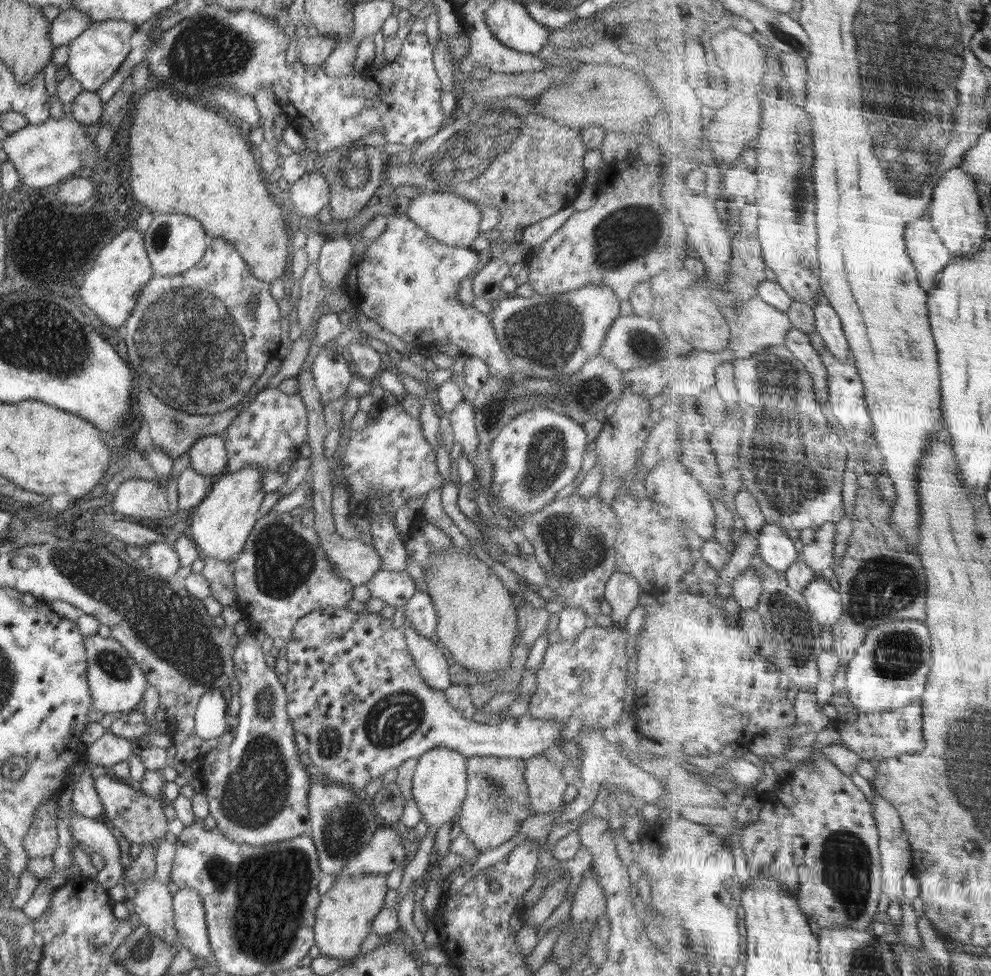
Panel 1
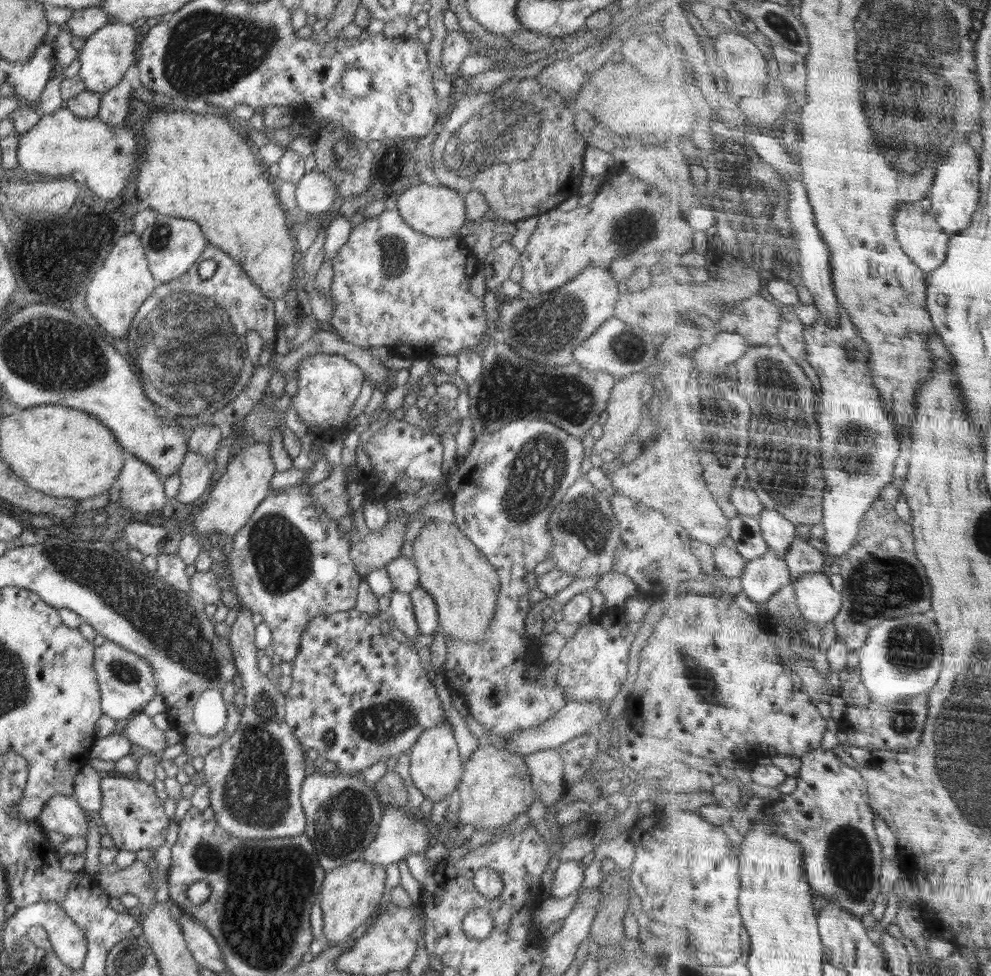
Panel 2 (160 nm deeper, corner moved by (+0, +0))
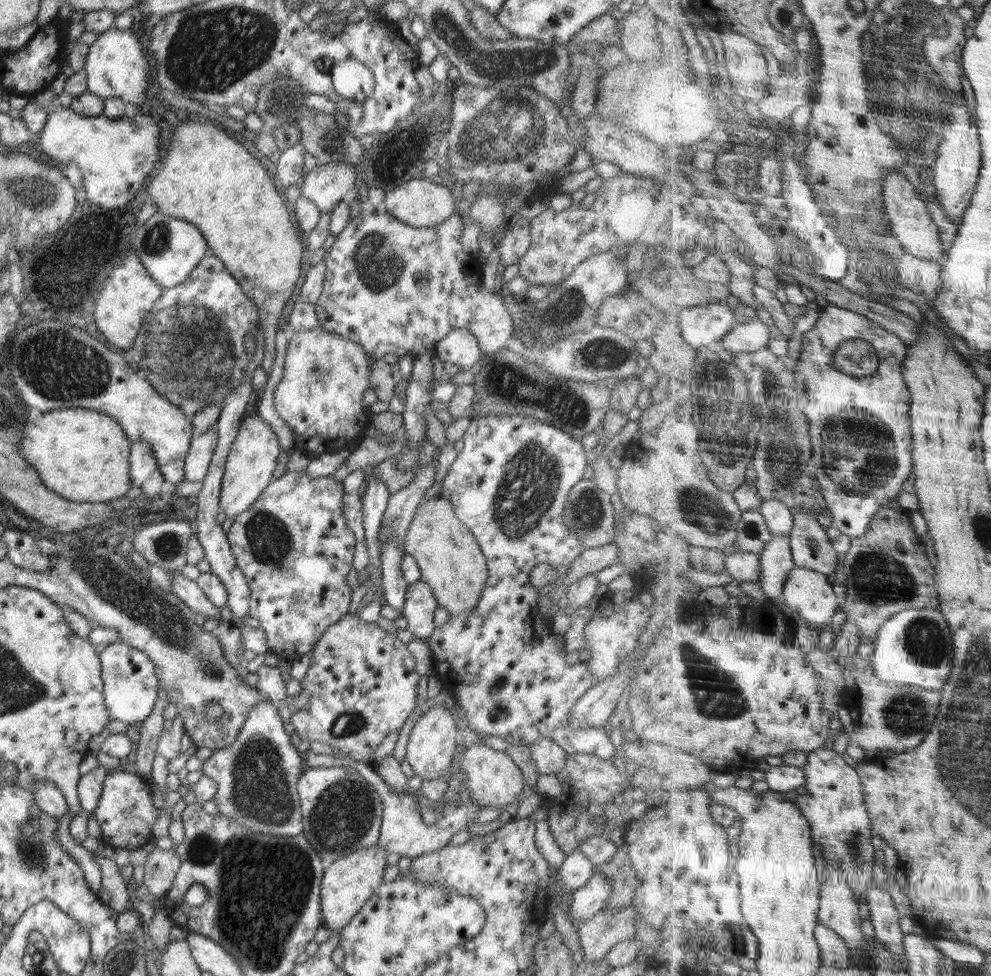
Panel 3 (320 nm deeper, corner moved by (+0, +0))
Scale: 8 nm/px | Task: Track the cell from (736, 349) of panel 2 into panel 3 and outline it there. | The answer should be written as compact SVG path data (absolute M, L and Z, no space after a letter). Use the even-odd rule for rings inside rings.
M762 320L739 324L723 339L724 347L733 356L739 352L758 352L769 348L772 340L772 326Z

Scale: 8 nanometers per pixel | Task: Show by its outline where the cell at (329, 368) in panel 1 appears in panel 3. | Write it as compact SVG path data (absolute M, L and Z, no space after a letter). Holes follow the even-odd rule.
M322 327L308 332L289 331L288 339L282 380L274 390L274 408L297 438L295 449L299 448L311 459L338 449L354 449L370 433L372 416L365 411L362 398L370 387L370 359L374 358L369 357L354 341L330 334Z

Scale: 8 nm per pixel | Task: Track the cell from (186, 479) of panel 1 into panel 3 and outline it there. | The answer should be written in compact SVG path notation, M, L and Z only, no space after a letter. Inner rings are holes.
M216 428L208 429L198 434L193 431L189 451L185 460L185 480L200 482L204 480L211 463L211 456L217 447L218 431Z

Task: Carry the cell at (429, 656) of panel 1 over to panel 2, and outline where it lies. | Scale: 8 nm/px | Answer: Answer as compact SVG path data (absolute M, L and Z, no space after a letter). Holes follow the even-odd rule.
M394 589L390 597L390 606L388 613L393 625L401 630L408 638L410 638L410 646L414 646L416 637L420 634L416 622L416 615L413 611L411 596L408 593L400 592ZM413 642L413 645L412 645Z

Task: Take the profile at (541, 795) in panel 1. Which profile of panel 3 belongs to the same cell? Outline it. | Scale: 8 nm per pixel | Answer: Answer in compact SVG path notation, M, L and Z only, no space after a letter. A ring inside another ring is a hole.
M542 738L530 748L539 775L556 774L566 765L567 753L550 738Z

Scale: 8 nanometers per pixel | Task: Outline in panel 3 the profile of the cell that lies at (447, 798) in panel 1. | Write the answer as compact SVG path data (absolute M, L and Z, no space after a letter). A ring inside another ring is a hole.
M434 705L423 712L414 724L410 732L405 760L412 766L414 774L420 776L423 782L448 776L450 774L448 768L452 766L452 758L454 758L461 737L461 734L457 732L452 713L442 705Z

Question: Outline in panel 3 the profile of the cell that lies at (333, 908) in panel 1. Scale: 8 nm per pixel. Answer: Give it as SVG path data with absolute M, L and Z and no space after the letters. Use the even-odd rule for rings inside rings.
M378 844L355 850L340 860L325 865L320 891L323 926L331 932L338 932L345 924L348 924L359 908L366 904L374 891L384 882L387 855L385 848Z

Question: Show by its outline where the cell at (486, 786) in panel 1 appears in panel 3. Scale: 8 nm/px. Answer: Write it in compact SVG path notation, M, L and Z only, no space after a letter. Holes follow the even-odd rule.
M478 739L471 740L462 757L460 770L466 775L466 786L470 797L479 808L502 807L513 804L524 792L524 776L520 768L512 761L506 752L498 752Z

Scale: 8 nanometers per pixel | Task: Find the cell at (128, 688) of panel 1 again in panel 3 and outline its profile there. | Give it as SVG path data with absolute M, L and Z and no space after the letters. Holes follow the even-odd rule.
M120 640L105 645L99 659L104 700L112 719L126 725L143 722L152 712L158 698L159 678L155 672L156 665L141 650Z

